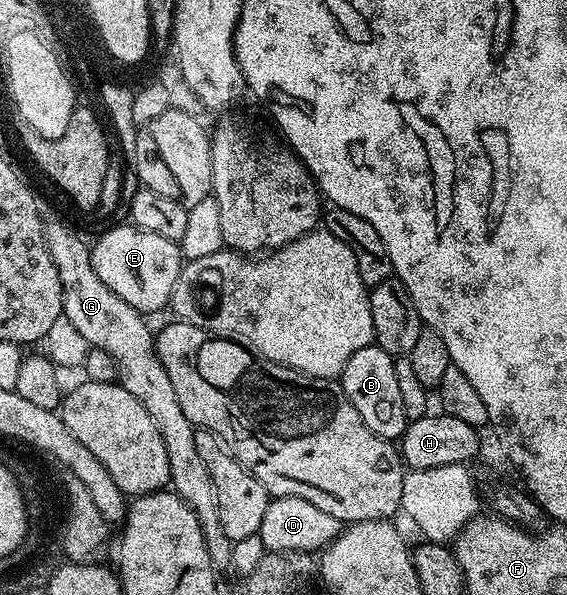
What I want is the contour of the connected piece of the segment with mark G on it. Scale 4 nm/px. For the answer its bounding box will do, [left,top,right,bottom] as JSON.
[47,223,233,566]

